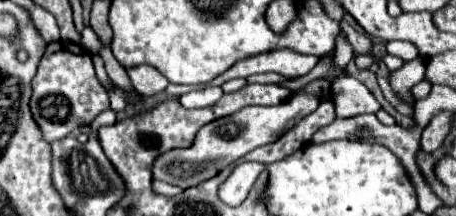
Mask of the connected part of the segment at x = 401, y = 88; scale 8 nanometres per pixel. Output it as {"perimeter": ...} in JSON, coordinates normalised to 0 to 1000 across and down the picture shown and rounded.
{"perimeter":[[[923,273],[893,282],[893,292],[884,292],[879,319],[857,329],[857,347],[853,347],[853,384],[857,384],[857,412],[866,421],[866,440],[897,486],[910,486],[901,403],[928,366],[932,366],[932,292]]]}

